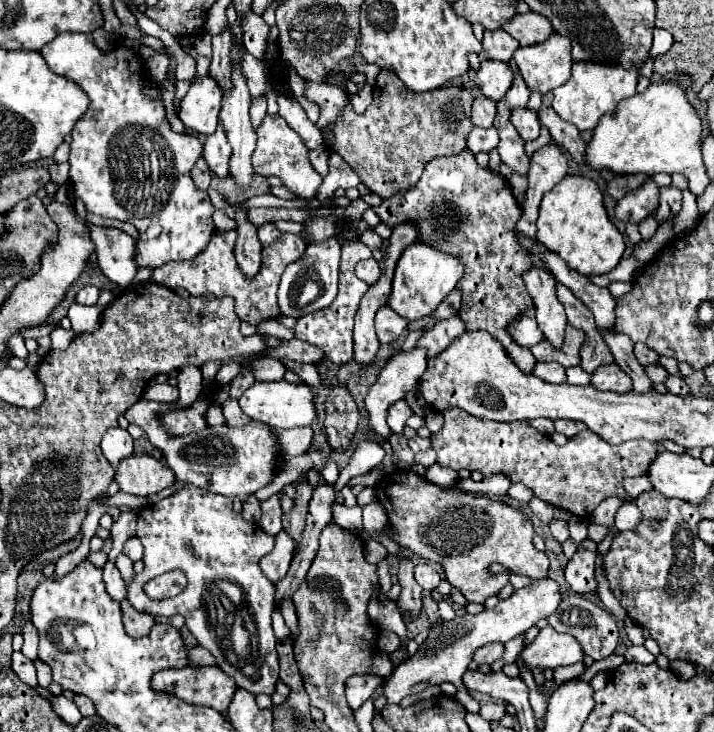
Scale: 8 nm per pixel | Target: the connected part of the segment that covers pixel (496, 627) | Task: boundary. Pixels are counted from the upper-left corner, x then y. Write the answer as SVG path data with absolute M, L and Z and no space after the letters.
M545 578L545 580L537 580L537 582L531 584L531 586L525 586L525 588L521 588L521 590L515 590L507 600L501 600L495 608L487 608L487 610L483 610L481 614L465 614L465 616L461 616L461 618L455 618L453 622L443 622L439 628L435 628L435 630L429 634L429 638L421 644L419 652L417 652L411 660L405 660L403 664L399 664L399 666L395 668L395 672L387 678L385 692L383 692L385 698L387 698L387 702L389 702L389 704L399 704L401 698L411 696L411 694L419 694L419 692L423 692L429 684L453 682L458 688L456 699L463 704L468 712L478 713L480 710L479 702L468 693L465 686L463 686L463 682L461 682L461 676L465 674L465 670L467 670L467 666L469 666L469 658L473 656L473 650L477 650L479 646L489 644L489 642L501 642L501 644L509 642L511 638L515 638L515 636L523 634L525 630L529 630L531 626L535 626L541 618L553 614L553 612L557 610L559 602L561 602L559 584L553 582L551 578Z

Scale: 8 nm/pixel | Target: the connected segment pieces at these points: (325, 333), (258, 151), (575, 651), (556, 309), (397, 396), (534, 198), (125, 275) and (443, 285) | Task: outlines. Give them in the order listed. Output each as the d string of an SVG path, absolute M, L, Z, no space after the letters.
M345 242L343 244L343 256L341 256L341 274L339 274L339 294L335 298L335 302L331 306L327 306L325 310L313 312L313 314L305 314L299 318L297 326L295 326L295 336L305 340L305 342L313 342L315 346L319 346L329 360L333 360L335 364L345 364L351 360L353 356L353 318L357 314L359 302L363 298L363 294L367 292L367 284L363 280L359 280L355 276L355 264L359 260L365 260L371 256L371 250L363 244L363 242Z
M267 116L257 130L257 136L259 138L257 138L257 148L253 152L253 170L261 176L281 178L283 186L291 190L297 198L303 198L303 200L315 198L323 178L309 164L309 156L307 156L309 150L303 144L303 140L297 136L297 132L291 130L281 116Z
M547 626L519 656L527 662L529 668L557 668L561 664L567 666L583 662L585 652L581 650L577 638L573 638L571 634L559 634L551 626Z
M531 268L525 272L523 280L535 302L537 326L545 326L545 340L551 342L555 348L561 348L565 340L567 318L561 302L557 302L557 296L553 294L553 274L545 274L545 270Z
M413 348L411 352L397 354L397 356L393 356L393 358L389 358L389 362L387 362L385 368L381 370L377 382L371 386L371 390L369 390L367 396L365 396L365 408L367 408L367 412L369 412L369 428L371 428L371 432L373 432L375 436L379 436L379 438L389 438L391 428L387 426L387 408L389 408L393 402L405 398L405 394L419 384L419 378L421 378L421 374L425 372L425 366L427 366L427 354L425 354L425 350L421 350L421 348Z
M551 142L549 146L535 152L529 168L529 190L523 206L523 216L517 222L517 234L529 240L537 238L537 214L539 202L547 190L551 190L567 174L567 160L561 148Z
M87 224L103 274L119 286L129 286L137 274L133 262L133 238L119 228Z
M415 242L413 246L409 246L409 250L405 250L405 254L401 254L397 262L393 276L393 290L387 304L393 310L397 310L397 314L401 314L405 320L419 320L423 316L429 316L455 288L461 274L463 270L457 258L433 250L421 242Z

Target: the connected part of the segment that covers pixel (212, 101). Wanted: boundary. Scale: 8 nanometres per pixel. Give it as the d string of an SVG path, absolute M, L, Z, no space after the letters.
M197 78L193 80L187 96L181 100L179 118L185 124L185 128L201 132L201 134L213 134L217 128L217 116L221 110L221 90L217 90L217 82L213 78Z

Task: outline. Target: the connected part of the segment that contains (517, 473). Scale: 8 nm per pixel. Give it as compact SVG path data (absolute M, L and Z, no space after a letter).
M447 410L443 416L445 426L437 434L431 434L431 448L437 452L437 464L453 470L467 468L471 472L481 472L483 476L503 474L513 484L523 482L533 490L535 498L541 498L555 508L565 508L579 518L591 516L597 504L607 496L615 494L629 500L625 490L621 490L623 478L645 476L649 462L657 456L655 446L645 440L629 440L611 446L591 430L583 430L569 438L565 446L557 446L549 436L539 434L525 420L481 420L463 410Z

